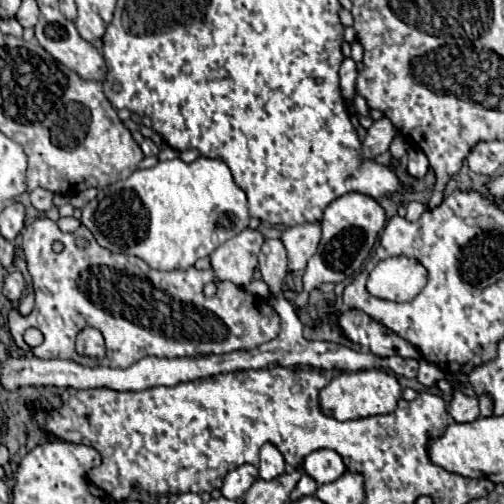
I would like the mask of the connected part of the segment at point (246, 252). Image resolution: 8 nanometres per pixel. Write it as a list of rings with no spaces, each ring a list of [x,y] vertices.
[[[245,228],[241,234],[233,236],[221,244],[211,256],[211,266],[219,280],[229,280],[237,286],[247,286],[257,268],[259,250],[265,242],[265,236],[259,230]]]

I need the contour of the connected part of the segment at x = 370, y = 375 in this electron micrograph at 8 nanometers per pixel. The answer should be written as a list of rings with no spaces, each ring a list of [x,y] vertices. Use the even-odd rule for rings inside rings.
[[[379,368],[357,370],[357,372],[341,372],[319,394],[321,410],[327,416],[341,420],[341,422],[377,416],[377,414],[391,414],[397,408],[399,400],[401,400],[401,386],[399,386],[397,378],[385,370],[379,370]]]

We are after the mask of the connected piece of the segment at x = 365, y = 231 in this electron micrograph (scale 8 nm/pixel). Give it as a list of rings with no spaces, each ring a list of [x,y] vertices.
[[[349,192],[337,200],[333,200],[323,214],[321,220],[321,244],[317,254],[309,260],[307,270],[303,274],[305,292],[319,288],[325,282],[345,282],[347,278],[355,276],[367,256],[371,254],[379,232],[385,228],[385,208],[371,196],[361,192]]]

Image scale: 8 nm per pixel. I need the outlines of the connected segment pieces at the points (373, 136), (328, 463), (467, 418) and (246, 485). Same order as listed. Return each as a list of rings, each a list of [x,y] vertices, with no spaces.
[[[387,118],[373,122],[373,126],[367,130],[367,136],[361,146],[363,160],[375,160],[375,156],[387,152],[393,136],[395,136],[395,128]]]
[[[315,450],[305,458],[303,470],[317,484],[327,484],[327,482],[335,482],[337,478],[341,478],[347,468],[345,468],[345,464],[343,464],[343,460],[337,452],[333,452],[333,450]]]
[[[455,394],[451,404],[449,404],[449,414],[453,416],[455,422],[475,422],[479,418],[479,406],[477,398],[465,396],[465,394]]]
[[[243,464],[235,470],[231,470],[225,480],[223,480],[223,488],[221,494],[229,500],[241,500],[243,494],[251,488],[251,484],[259,478],[259,470],[251,464]]]

